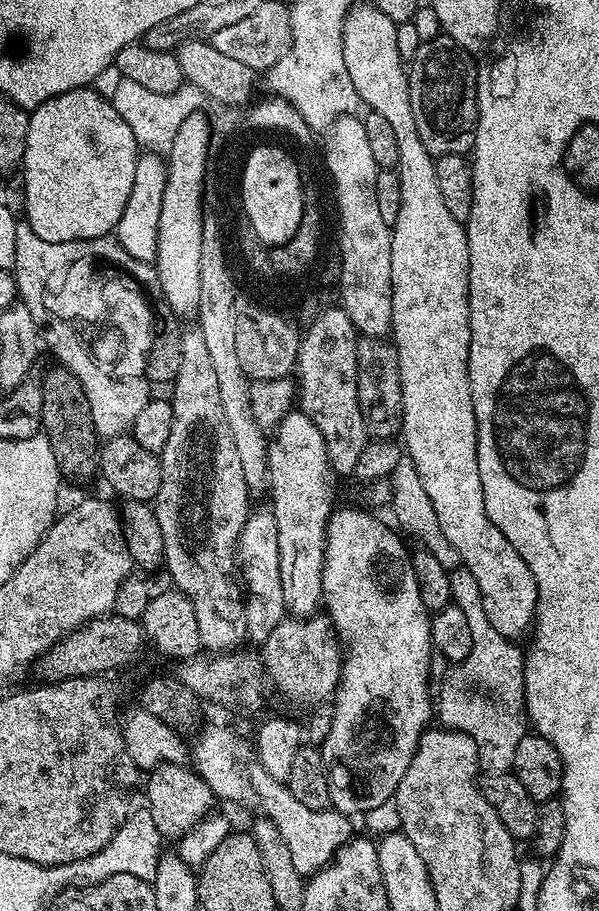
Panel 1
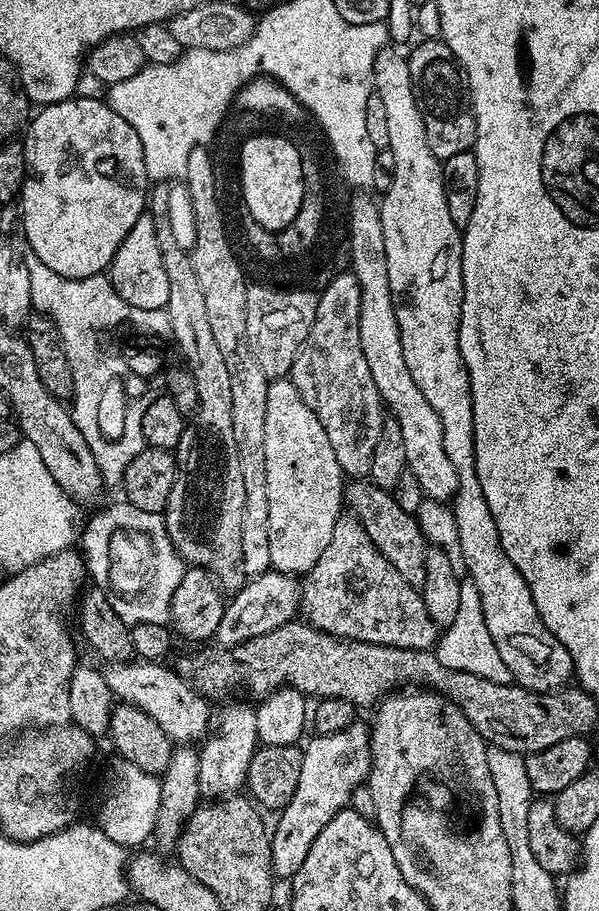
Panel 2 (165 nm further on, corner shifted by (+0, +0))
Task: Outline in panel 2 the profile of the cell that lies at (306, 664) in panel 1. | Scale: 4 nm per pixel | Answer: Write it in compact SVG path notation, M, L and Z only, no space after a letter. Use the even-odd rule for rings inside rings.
M342 514L338 522L334 522L334 530L326 550L322 550L312 569L303 573L299 589L299 615L307 623L331 636L414 650L431 649L438 639L436 623L430 618L430 614L426 614L426 606L417 585L406 582L406 578L402 578L402 574L398 574L398 570L394 570L394 566L390 566L390 562L382 558L378 546L370 542L370 534L366 534L362 522L358 522L358 518L351 514Z

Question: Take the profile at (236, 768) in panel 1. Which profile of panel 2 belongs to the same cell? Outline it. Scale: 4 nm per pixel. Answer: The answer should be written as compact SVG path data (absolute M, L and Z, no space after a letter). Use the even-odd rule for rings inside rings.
M136 658L131 662L109 663L102 675L117 701L137 704L150 718L154 718L154 722L158 722L158 726L162 726L162 730L166 730L168 737L177 745L195 745L207 737L214 716L213 709L208 709L209 701L175 667L168 665L167 668L166 665L164 662Z

